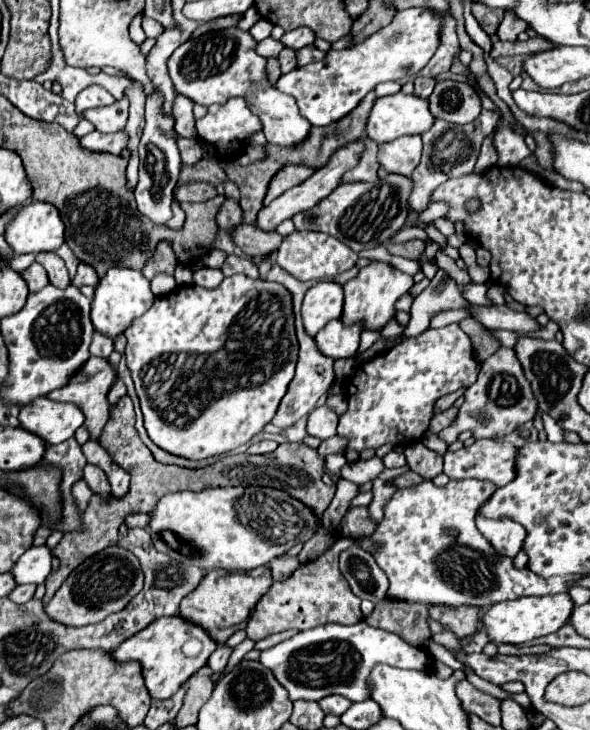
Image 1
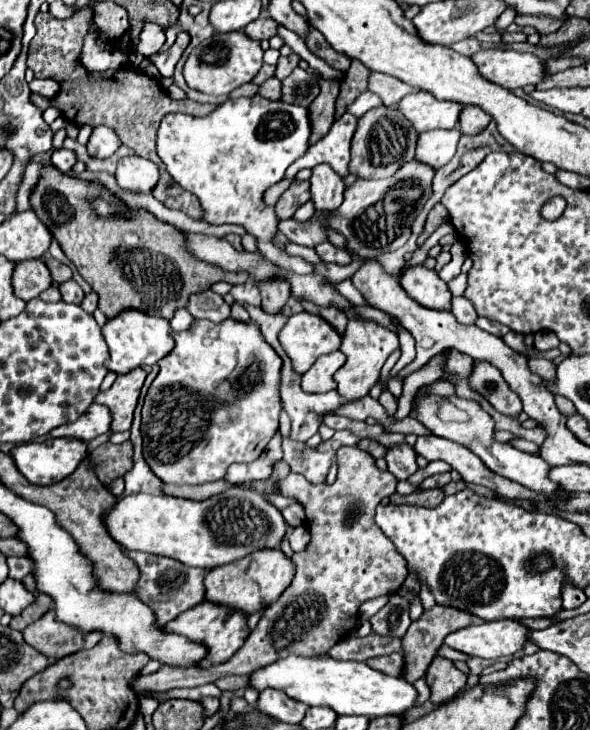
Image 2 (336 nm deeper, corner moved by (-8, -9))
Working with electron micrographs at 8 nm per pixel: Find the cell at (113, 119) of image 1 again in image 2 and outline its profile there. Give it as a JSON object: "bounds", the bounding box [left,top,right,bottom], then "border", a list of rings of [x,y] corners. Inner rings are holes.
{"bounds":[116,156,158,194],"border":[[[126,156],[126,158],[120,158],[118,162],[116,180],[122,188],[148,194],[158,182],[158,168],[146,158]]]}

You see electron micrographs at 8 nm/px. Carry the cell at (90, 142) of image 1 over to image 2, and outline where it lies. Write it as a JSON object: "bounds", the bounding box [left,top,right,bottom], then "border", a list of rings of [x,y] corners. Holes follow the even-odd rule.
{"bounds":[50,148,76,172],"border":[[[60,148],[60,150],[56,150],[56,152],[52,154],[50,162],[52,162],[58,170],[62,170],[62,172],[70,172],[70,170],[74,168],[74,164],[76,164],[76,152],[74,152],[74,150],[64,150],[64,148]]]}

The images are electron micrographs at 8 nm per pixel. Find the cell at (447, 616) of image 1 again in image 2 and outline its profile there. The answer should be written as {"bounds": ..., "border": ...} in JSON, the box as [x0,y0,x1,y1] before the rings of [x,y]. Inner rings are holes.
{"bounds":[426,656,466,702],"border":[[[436,656],[428,666],[426,682],[432,688],[432,700],[442,702],[454,698],[466,686],[466,674],[460,672],[452,660]]]}

